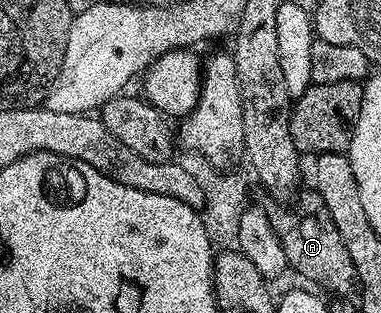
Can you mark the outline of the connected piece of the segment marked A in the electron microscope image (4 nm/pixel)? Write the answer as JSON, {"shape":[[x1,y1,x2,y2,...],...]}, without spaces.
{"shape":[[317,192,310,194,299,193,293,203,294,210,270,210,268,217,270,226,276,232,280,244,284,248,286,265,295,270,302,278,307,278,315,287,326,290,339,290,346,294,355,289,356,275,354,265,348,256,348,248,324,204,324,200]]}

